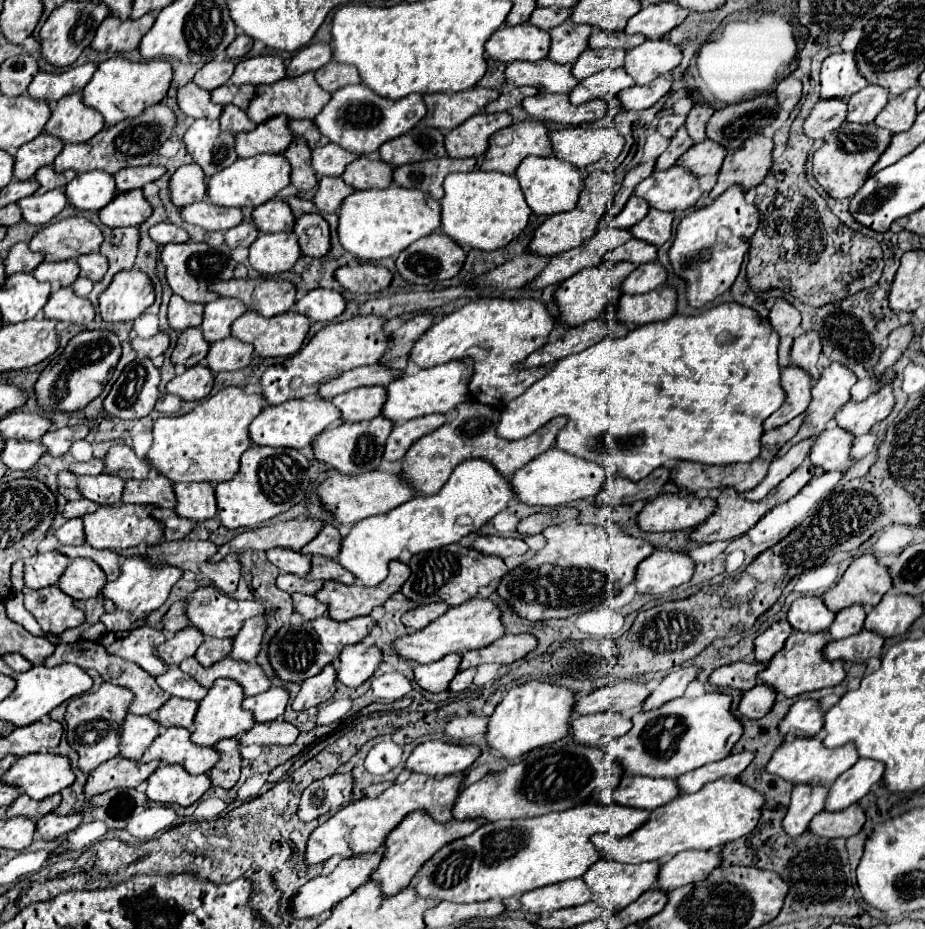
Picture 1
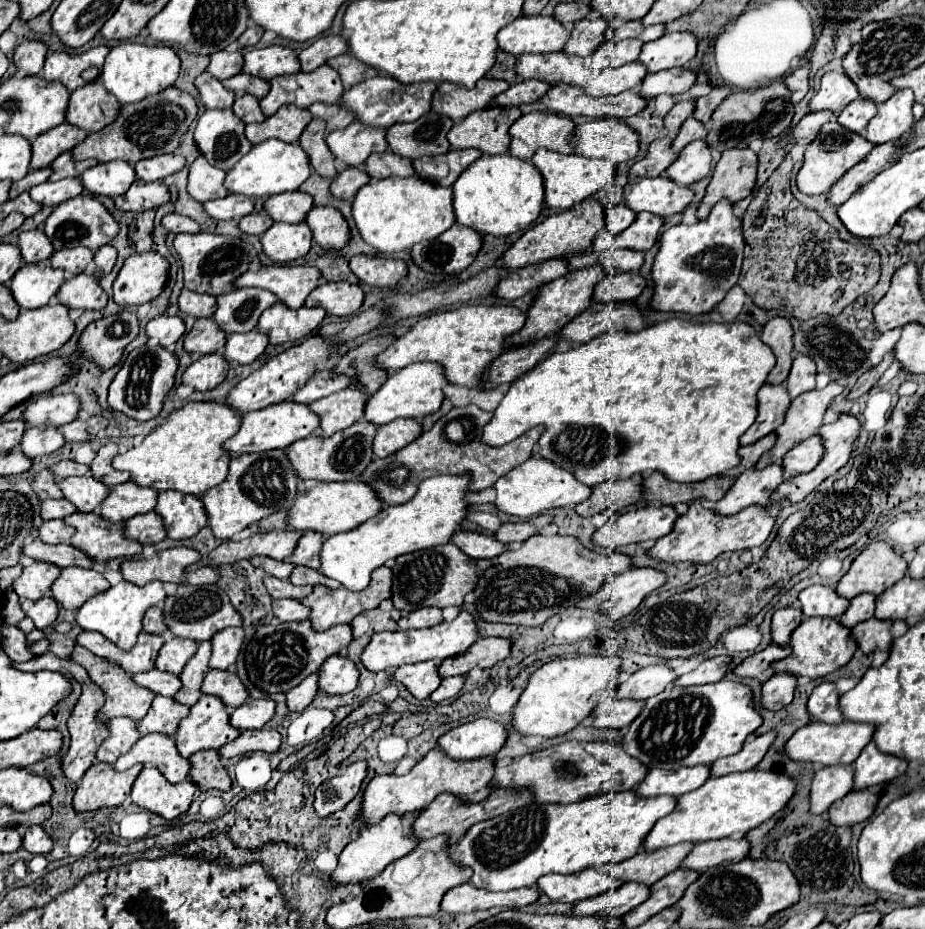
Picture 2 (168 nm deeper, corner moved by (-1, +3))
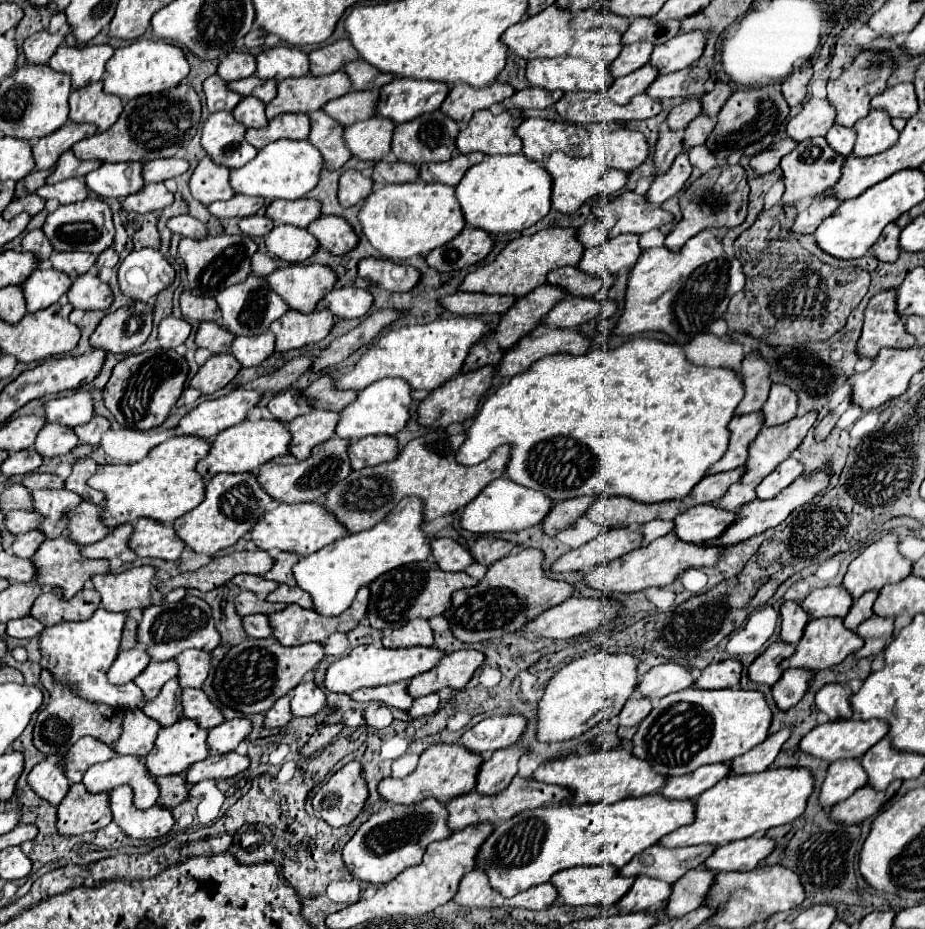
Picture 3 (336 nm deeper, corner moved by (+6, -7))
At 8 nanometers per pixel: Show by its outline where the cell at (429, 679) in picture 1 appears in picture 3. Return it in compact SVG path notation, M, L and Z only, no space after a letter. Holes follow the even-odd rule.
M392 683L392 685L378 685L378 687L368 687L368 689L358 689L350 695L356 701L380 701L396 709L408 711L412 707L414 697L408 693L408 683Z

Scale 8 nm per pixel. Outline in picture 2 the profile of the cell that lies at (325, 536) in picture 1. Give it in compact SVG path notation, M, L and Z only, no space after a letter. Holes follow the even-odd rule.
M303 533L293 555L285 561L293 565L305 565L309 569L319 569L319 551L323 545L321 533Z

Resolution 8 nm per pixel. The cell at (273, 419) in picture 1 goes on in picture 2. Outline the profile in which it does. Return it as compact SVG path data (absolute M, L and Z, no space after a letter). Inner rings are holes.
M283 401L283 403L277 403L277 405L269 405L269 407L261 409L261 411L245 413L243 419L241 419L239 431L231 439L225 441L223 449L229 455L285 449L293 441L299 441L299 439L305 439L305 437L317 433L317 429L319 429L319 417L307 405L293 403L293 401Z

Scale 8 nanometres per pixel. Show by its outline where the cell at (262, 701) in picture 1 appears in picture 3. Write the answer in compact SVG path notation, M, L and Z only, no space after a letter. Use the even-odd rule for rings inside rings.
M236 717L230 721L224 721L218 727L210 729L210 751L212 753L228 753L234 751L246 735L252 731L252 721L246 717Z

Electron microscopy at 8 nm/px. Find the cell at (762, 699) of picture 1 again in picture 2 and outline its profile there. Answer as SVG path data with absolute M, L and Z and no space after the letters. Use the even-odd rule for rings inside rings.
M775 673L767 683L763 683L763 707L777 711L793 701L797 687L797 677L793 673Z

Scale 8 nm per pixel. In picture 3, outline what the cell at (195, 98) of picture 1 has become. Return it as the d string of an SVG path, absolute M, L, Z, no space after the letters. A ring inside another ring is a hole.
M218 75L208 77L202 87L204 87L204 95L206 95L208 113L216 113L216 111L222 111L222 109L232 111L240 101L240 95L228 91L226 83L222 79L218 79Z

